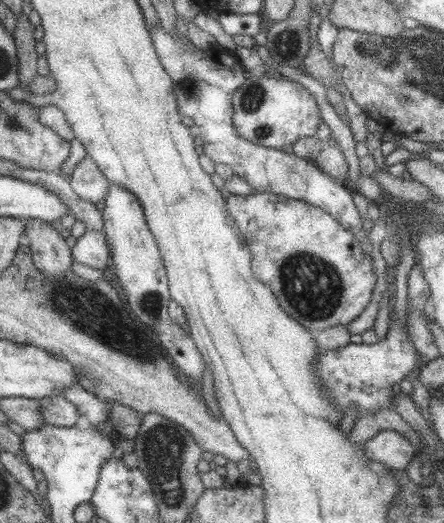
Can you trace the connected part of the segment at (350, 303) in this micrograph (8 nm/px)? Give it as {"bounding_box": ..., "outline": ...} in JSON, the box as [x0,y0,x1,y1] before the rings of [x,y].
{"bounding_box":[225,192,377,332],"outline":[[[272,192],[230,194],[225,202],[250,250],[253,276],[272,291],[280,307],[292,319],[315,332],[338,324],[346,326],[364,311],[377,279],[372,260],[370,254],[361,250],[360,244],[353,238],[353,232],[346,231],[332,215],[301,199],[290,199]]]}

